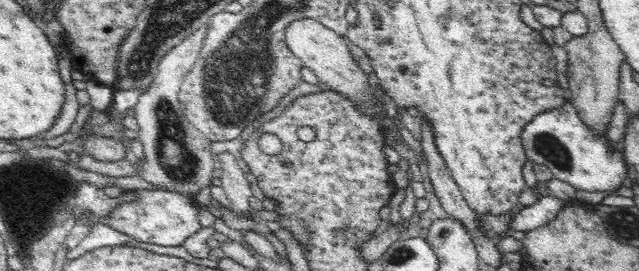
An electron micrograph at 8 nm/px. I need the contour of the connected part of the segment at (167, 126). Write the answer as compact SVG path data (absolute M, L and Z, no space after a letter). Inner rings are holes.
M204 26L195 31L179 45L169 49L163 59L159 59L156 78L150 82L151 87L141 93L134 107L134 117L139 125L138 139L144 149L144 159L138 165L139 176L157 189L180 193L192 201L203 189L218 184L218 170L213 162L211 141L189 121L186 109L179 101L179 86L198 61L207 28Z

